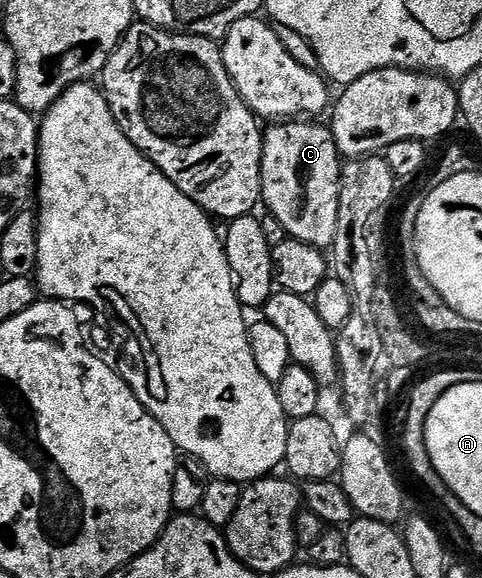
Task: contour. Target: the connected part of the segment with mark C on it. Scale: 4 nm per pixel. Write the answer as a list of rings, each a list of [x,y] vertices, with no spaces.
[[[280,121],[264,131],[262,157],[262,203],[267,214],[280,221],[286,233],[311,247],[331,248],[338,229],[338,201],[340,200],[340,172],[342,156],[336,148],[331,130],[320,121]]]

